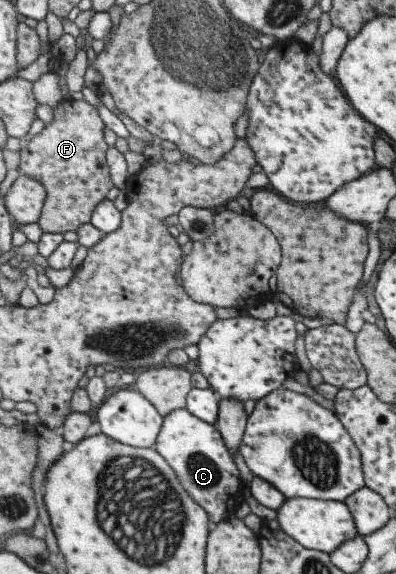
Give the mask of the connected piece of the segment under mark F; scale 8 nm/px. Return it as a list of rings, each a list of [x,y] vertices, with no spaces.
[[[66,99],[53,108],[53,118],[30,142],[22,142],[19,154],[19,173],[37,179],[46,192],[45,202],[36,223],[44,233],[66,233],[76,231],[79,225],[88,223],[94,206],[105,199],[112,189],[105,154],[108,145],[104,143],[104,124],[97,109],[84,100]]]

